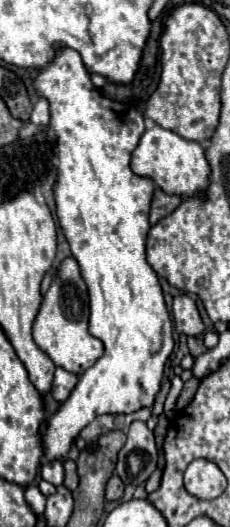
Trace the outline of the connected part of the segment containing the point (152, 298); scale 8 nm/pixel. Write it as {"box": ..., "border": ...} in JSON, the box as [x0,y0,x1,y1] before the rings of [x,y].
{"box":[34,45,174,461],"border":[[[56,45],[54,59],[40,69],[38,77],[34,79],[34,89],[50,103],[50,129],[58,139],[58,173],[56,183],[52,185],[58,225],[88,285],[90,333],[98,337],[106,347],[104,355],[80,375],[80,381],[72,389],[70,397],[60,403],[56,413],[52,413],[40,427],[44,457],[54,461],[62,459],[70,451],[70,445],[74,443],[78,433],[94,417],[104,413],[134,413],[136,409],[154,405],[156,393],[160,391],[164,363],[174,349],[174,339],[172,321],[168,317],[170,313],[162,295],[158,275],[146,261],[146,237],[150,231],[148,211],[156,185],[152,179],[140,177],[130,169],[130,153],[136,149],[140,135],[144,133],[144,117],[140,105],[108,99],[98,87],[92,85],[90,73],[82,63],[80,53],[64,45]]]}

